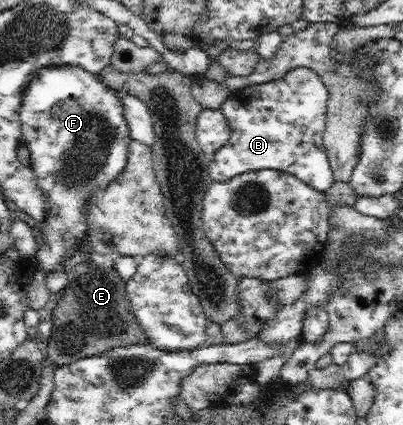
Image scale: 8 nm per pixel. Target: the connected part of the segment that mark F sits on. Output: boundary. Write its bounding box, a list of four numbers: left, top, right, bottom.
[20,65,132,274]

